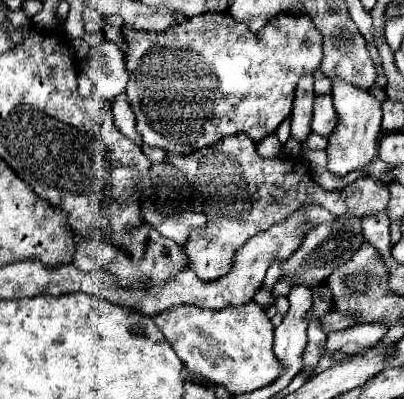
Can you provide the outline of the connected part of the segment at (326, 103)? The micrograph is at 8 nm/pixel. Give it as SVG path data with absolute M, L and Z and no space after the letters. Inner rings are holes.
M315 95L311 131L321 137L329 137L331 131L335 129L335 119L337 119L337 115L333 109L331 95Z

